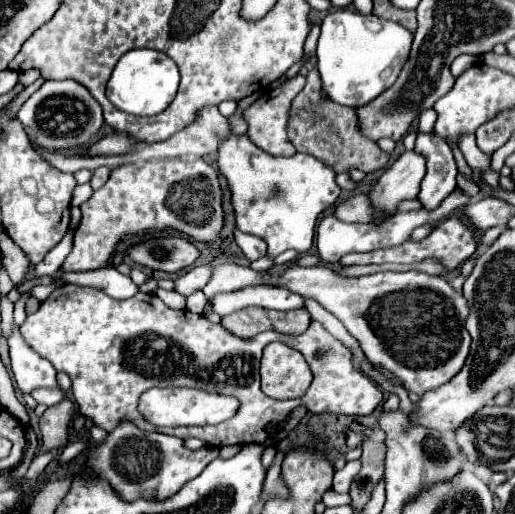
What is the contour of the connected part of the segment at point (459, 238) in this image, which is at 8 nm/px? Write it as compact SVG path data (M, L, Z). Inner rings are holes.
M449 217L445 221L441 221L425 239L421 239L417 245L411 245L411 243L403 243L399 247L393 247L389 253L379 253L379 251L371 251L371 253L349 253L347 257L341 259L341 263L345 267L349 265L369 265L369 263L419 263L419 261L425 261L425 259L435 259L439 261L447 271L455 271L463 261L467 261L473 251L477 247L477 241L475 241L475 233L473 229L461 221L461 219L455 219L455 217Z

